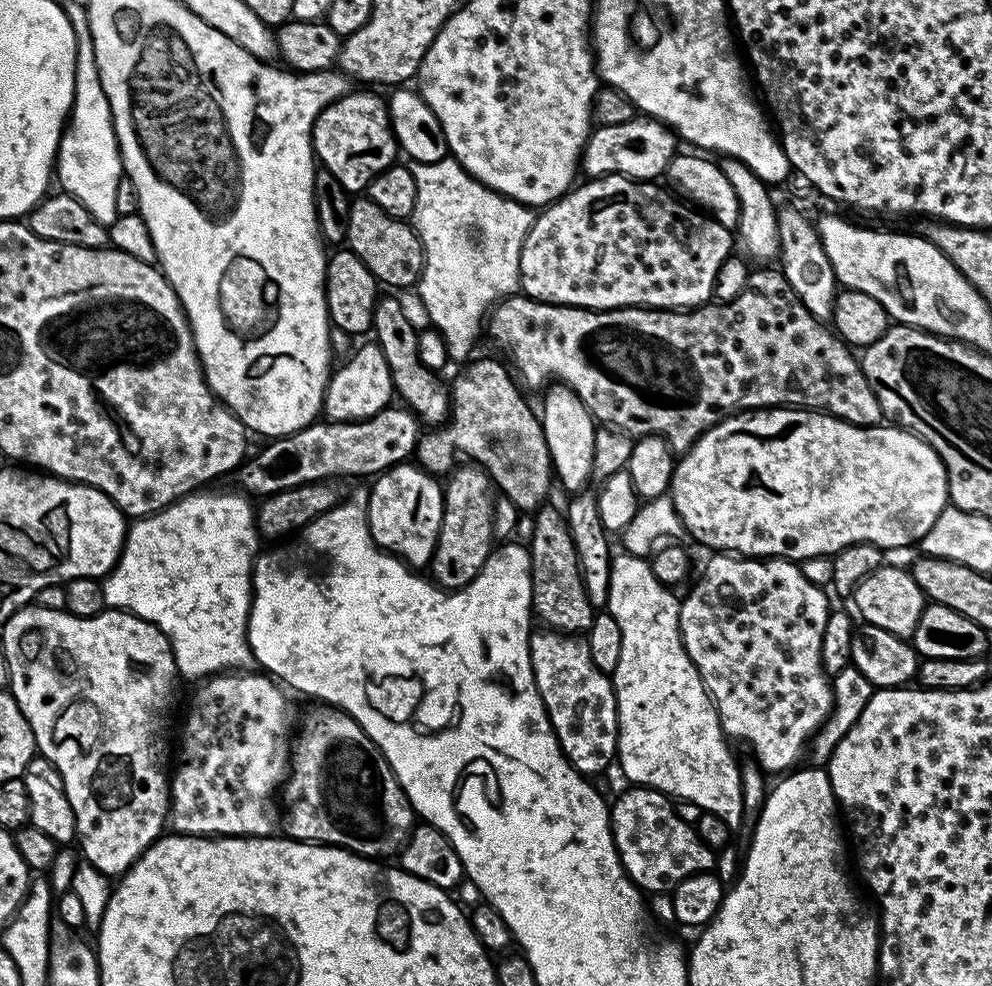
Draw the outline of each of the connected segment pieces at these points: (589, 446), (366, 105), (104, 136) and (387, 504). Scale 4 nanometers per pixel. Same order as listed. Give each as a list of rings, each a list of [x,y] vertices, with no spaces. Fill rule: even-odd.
[[[556,382],[544,396],[544,410],[540,412],[541,424],[547,448],[549,448],[551,467],[561,484],[571,492],[581,491],[591,479],[591,466],[597,432],[596,421],[582,400],[571,388]]]
[[[352,92],[348,96],[348,104],[342,100],[329,103],[316,119],[312,127],[312,151],[321,165],[328,167],[335,183],[348,194],[360,194],[367,189],[376,176],[387,171],[397,163],[398,145],[393,119],[389,115],[389,105],[385,97],[375,96],[372,92]],[[348,122],[352,125],[373,125],[378,131],[373,138],[352,140],[348,135]]]
[[[84,34],[77,37],[75,98],[60,146],[56,149],[54,172],[58,180],[60,176],[60,184],[64,187],[61,189],[80,202],[93,220],[105,226],[116,221],[114,202],[118,195],[118,182],[122,179],[120,144],[112,125],[109,99],[102,89],[92,39]]]
[[[403,462],[389,468],[370,488],[368,529],[372,541],[412,570],[420,570],[423,564],[424,567],[431,565],[436,539],[446,515],[444,492],[432,480],[435,479],[425,475],[415,463]]]

